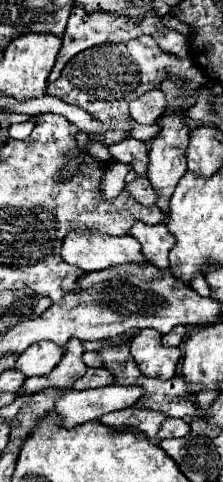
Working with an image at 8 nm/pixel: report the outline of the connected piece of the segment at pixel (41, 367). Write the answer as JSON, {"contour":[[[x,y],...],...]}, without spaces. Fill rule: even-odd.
{"contour":[[[37,342],[29,346],[17,360],[17,370],[29,376],[47,376],[63,358],[65,348],[53,342]]]}

